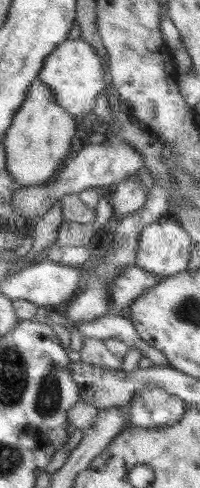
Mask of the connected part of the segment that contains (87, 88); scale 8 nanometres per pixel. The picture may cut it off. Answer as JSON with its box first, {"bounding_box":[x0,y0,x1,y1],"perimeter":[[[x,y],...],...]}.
{"bounding_box":[37,39,105,117],"perimeter":[[[67,39],[56,46],[56,49],[45,59],[44,67],[37,75],[37,80],[48,86],[55,95],[55,102],[64,111],[75,117],[82,117],[92,112],[99,93],[105,89],[104,67],[94,48],[84,39]]]}

